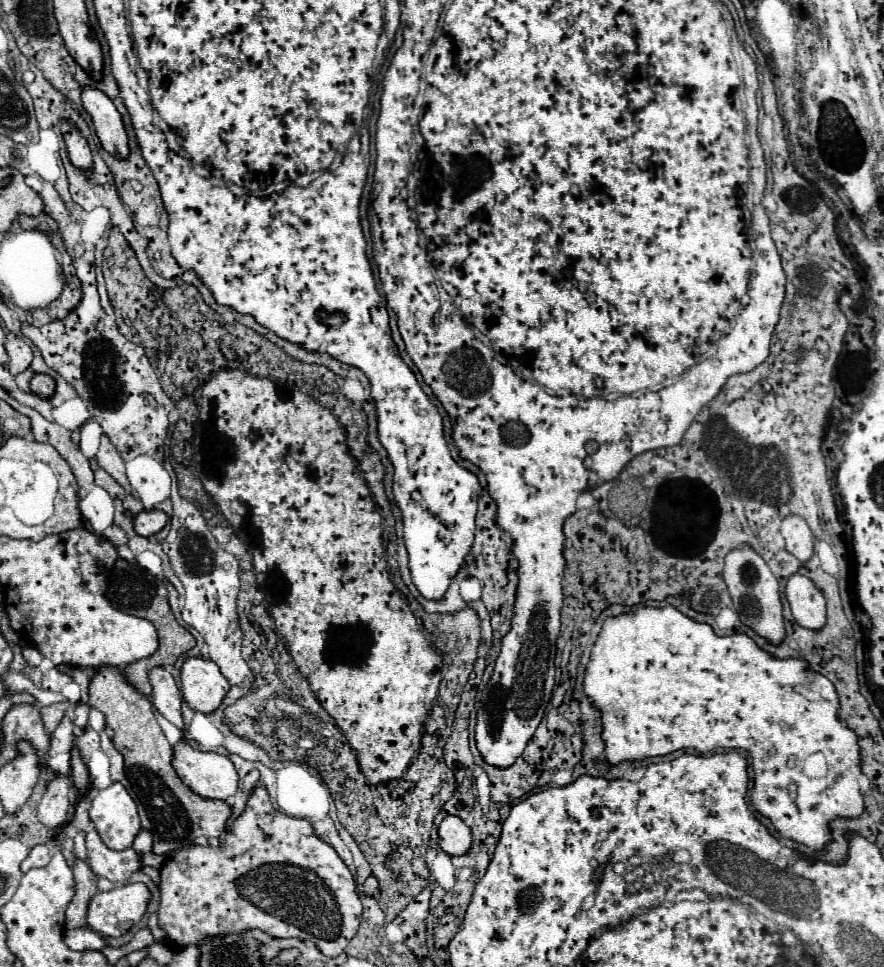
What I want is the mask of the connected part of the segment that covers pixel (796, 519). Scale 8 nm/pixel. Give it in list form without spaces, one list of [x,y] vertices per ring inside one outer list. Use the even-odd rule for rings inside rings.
[[[786,516],[780,532],[786,540],[786,550],[790,554],[794,554],[800,562],[810,560],[810,556],[814,554],[814,536],[802,516]]]

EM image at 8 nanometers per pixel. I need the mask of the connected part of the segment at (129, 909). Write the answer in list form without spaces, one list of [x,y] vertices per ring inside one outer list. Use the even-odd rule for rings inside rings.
[[[124,884],[110,892],[98,892],[88,908],[88,926],[104,936],[122,936],[138,924],[152,894],[146,884]]]

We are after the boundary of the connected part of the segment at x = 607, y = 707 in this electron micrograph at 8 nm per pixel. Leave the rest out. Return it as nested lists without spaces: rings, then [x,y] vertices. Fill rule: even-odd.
[[[642,606],[632,612],[624,612],[620,616],[610,616],[604,620],[604,626],[596,638],[596,644],[590,652],[590,662],[586,666],[586,678],[582,684],[584,694],[592,702],[592,706],[600,712],[602,716],[602,740],[604,740],[604,754],[610,764],[620,764],[624,760],[644,760],[650,756],[664,756],[664,752],[676,752],[676,750],[686,750],[694,748],[702,754],[712,752],[716,748],[726,748],[726,750],[746,750],[748,756],[752,758],[752,768],[754,768],[754,790],[752,790],[752,804],[754,808],[766,816],[776,832],[784,838],[790,838],[794,842],[800,842],[808,848],[812,848],[818,854],[824,854],[828,844],[832,842],[832,832],[830,832],[830,822],[838,818],[858,818],[864,812],[864,796],[860,786],[856,784],[856,774],[862,774],[862,758],[860,758],[860,746],[858,746],[858,736],[852,728],[848,728],[844,722],[838,718],[840,710],[840,700],[836,694],[834,684],[810,670],[810,664],[802,658],[776,658],[768,652],[764,652],[756,642],[746,636],[746,634],[732,634],[732,636],[718,636],[712,626],[700,624],[688,616],[684,616],[680,610],[674,606],[664,606],[664,608],[650,608]]]

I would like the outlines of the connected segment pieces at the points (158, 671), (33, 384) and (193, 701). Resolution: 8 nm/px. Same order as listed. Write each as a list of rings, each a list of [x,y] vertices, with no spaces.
[[[156,666],[148,672],[148,678],[150,678],[150,684],[152,684],[152,704],[154,708],[166,718],[170,720],[172,724],[176,724],[178,728],[184,728],[184,722],[182,722],[182,712],[180,712],[180,690],[172,678],[172,674],[162,668],[162,666]]]
[[[34,374],[32,380],[30,380],[30,390],[38,396],[48,398],[48,396],[54,394],[54,388],[56,388],[56,382],[46,374]]]
[[[198,656],[186,658],[180,670],[182,696],[192,710],[214,712],[230,690],[228,680],[212,660]]]

